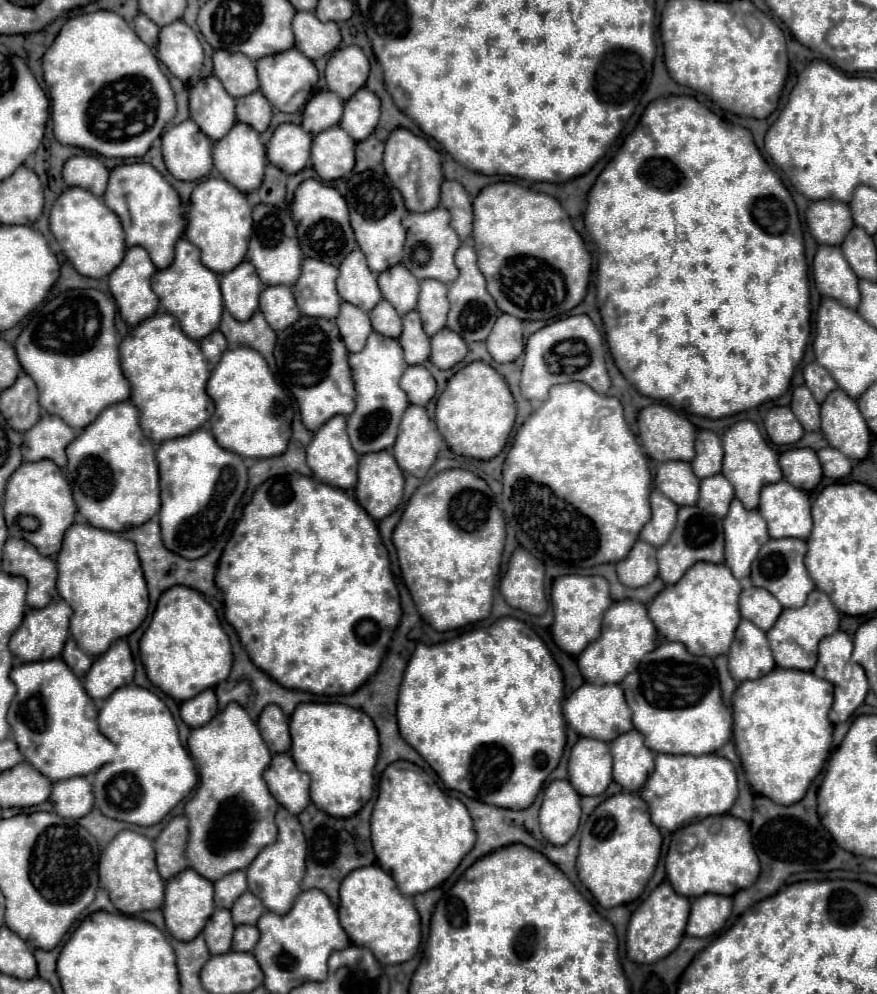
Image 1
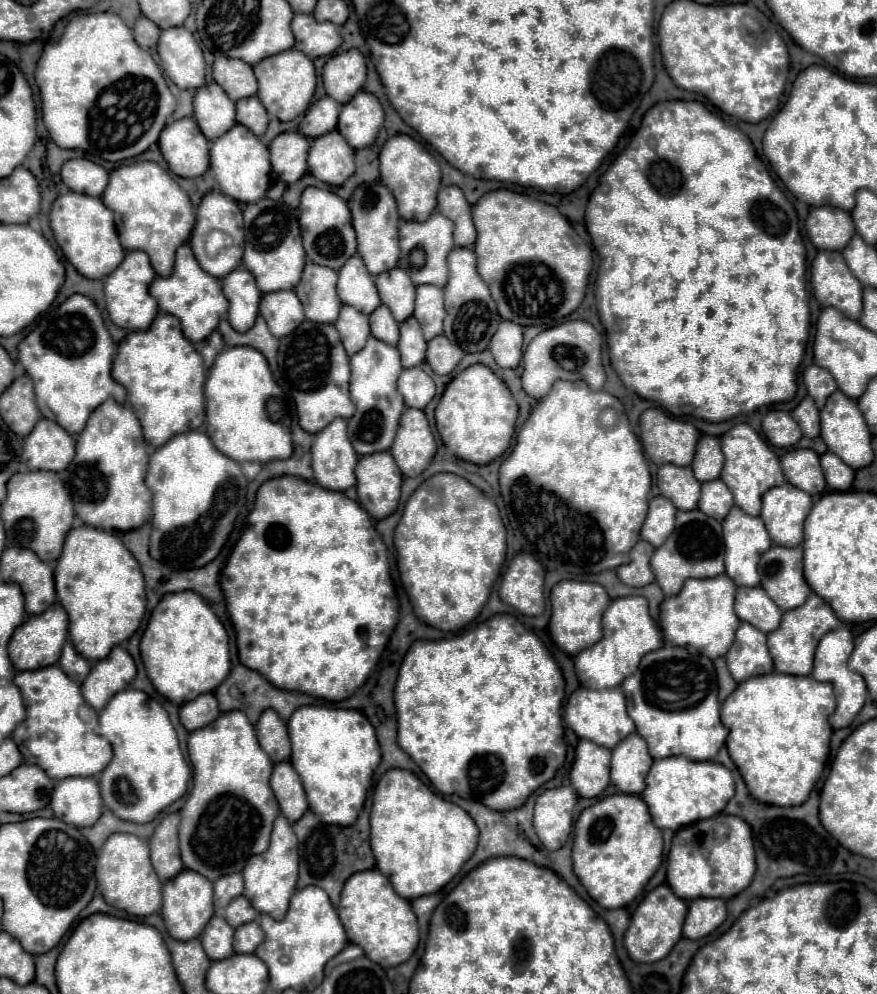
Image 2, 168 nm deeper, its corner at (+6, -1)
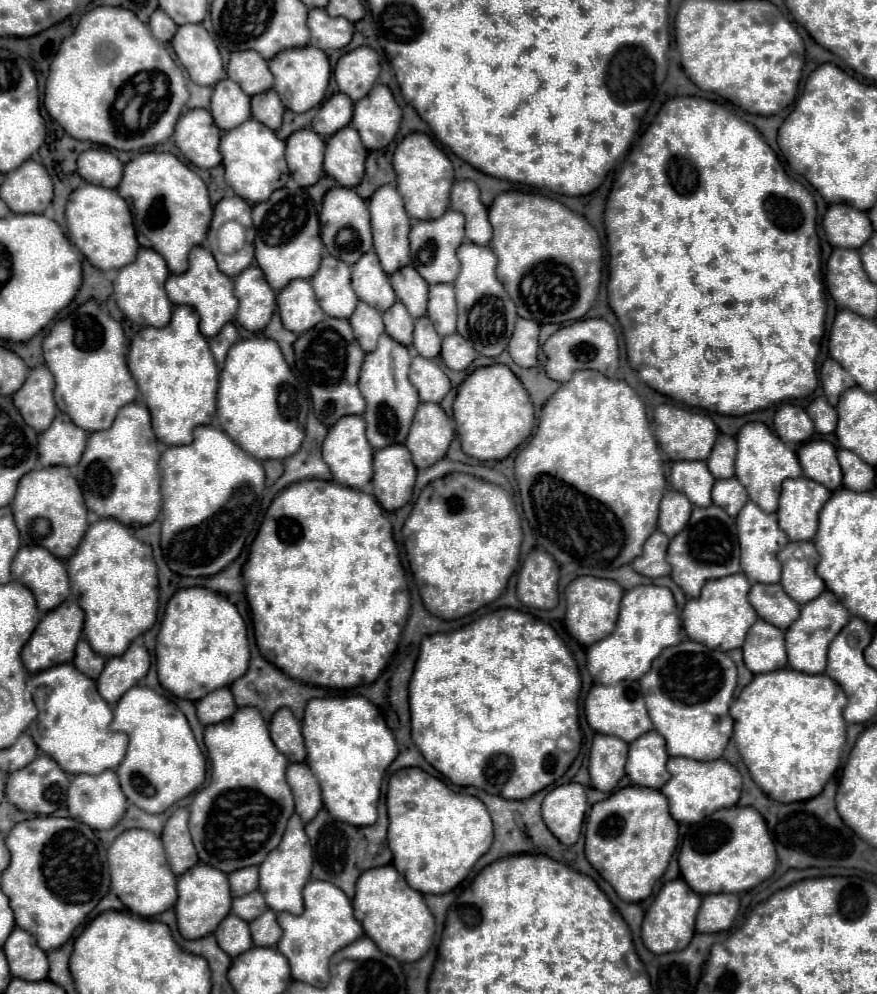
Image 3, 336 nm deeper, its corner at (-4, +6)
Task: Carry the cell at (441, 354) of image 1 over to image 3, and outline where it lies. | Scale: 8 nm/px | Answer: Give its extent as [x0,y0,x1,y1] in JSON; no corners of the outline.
[441,334,477,370]

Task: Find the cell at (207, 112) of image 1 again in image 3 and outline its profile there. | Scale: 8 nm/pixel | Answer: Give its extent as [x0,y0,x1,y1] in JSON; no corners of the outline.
[211,80,251,130]

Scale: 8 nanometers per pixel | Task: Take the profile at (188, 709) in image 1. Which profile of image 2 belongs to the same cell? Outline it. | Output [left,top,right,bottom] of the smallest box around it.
[179,693,219,731]

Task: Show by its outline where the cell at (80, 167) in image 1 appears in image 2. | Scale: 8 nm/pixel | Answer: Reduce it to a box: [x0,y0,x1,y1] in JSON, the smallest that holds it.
[61,159,109,197]

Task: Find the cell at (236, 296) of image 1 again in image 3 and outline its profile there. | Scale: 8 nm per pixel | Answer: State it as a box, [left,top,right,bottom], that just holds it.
[235,264,277,332]

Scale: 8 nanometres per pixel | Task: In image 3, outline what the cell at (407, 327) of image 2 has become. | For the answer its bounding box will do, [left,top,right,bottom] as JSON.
[413,316,441,358]

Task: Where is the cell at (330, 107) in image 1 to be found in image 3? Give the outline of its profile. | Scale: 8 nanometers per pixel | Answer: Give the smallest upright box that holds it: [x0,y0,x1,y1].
[313,94,353,138]

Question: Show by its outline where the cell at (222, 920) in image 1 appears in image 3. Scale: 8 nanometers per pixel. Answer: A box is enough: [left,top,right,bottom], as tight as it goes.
[215,914,253,958]

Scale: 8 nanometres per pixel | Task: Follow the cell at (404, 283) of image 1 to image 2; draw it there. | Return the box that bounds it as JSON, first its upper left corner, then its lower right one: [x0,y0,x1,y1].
[375,267,415,323]

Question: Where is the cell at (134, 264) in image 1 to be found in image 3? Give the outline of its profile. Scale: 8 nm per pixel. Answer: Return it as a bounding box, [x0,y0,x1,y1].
[115,248,173,328]

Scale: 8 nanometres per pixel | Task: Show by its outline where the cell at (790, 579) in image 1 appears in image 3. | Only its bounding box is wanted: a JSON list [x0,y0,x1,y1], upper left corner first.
[779,542,825,606]

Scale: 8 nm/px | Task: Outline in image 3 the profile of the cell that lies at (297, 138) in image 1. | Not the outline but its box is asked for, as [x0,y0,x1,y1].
[287,130,325,188]

